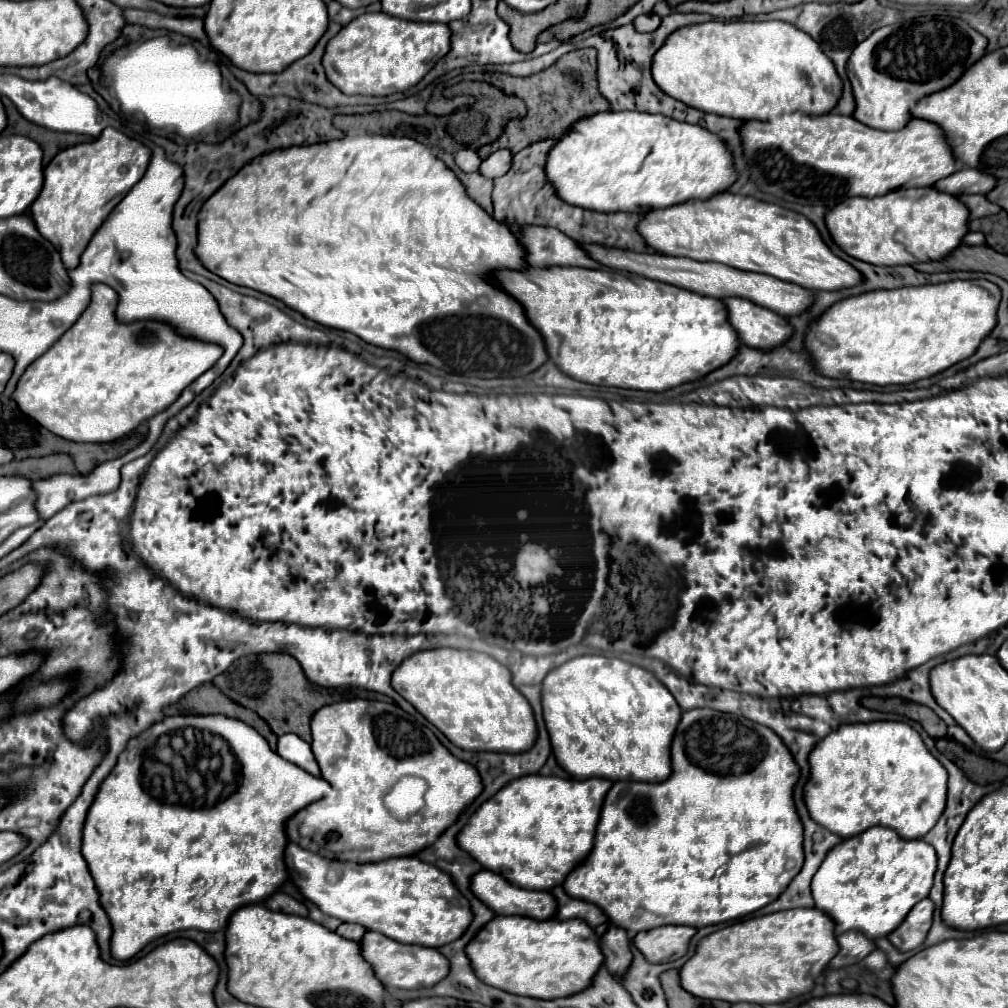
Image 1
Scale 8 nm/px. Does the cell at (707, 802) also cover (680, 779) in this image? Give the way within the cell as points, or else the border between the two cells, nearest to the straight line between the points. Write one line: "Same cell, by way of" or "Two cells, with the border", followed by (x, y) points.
Same cell, by way of (697, 791)

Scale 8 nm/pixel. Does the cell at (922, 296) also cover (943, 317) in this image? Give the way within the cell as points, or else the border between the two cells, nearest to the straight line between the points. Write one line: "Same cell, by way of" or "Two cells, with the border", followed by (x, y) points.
Same cell, by way of (930, 309)

